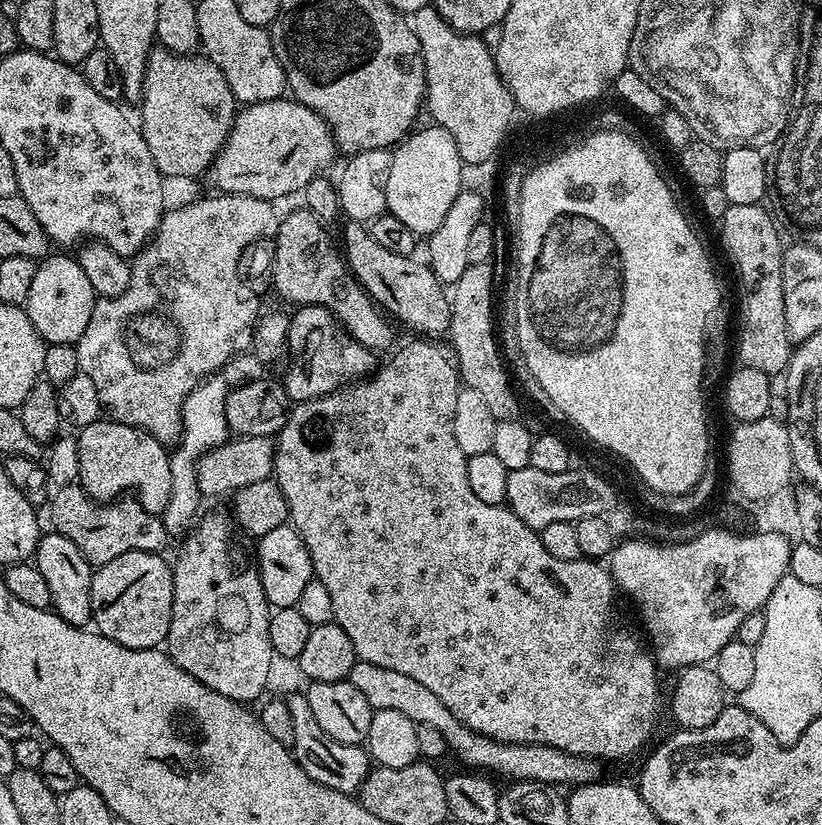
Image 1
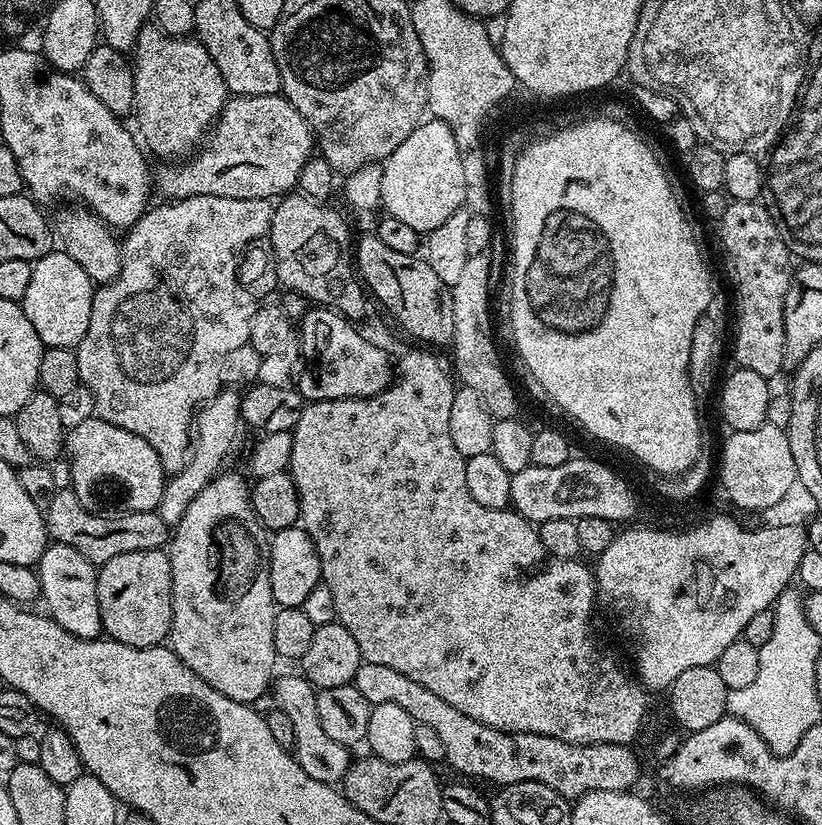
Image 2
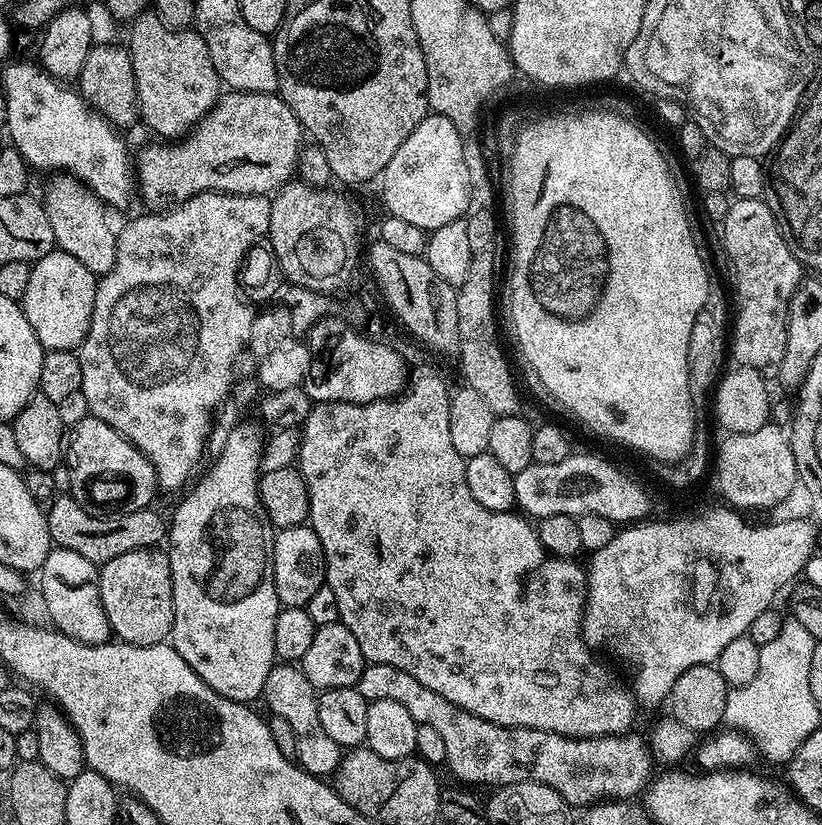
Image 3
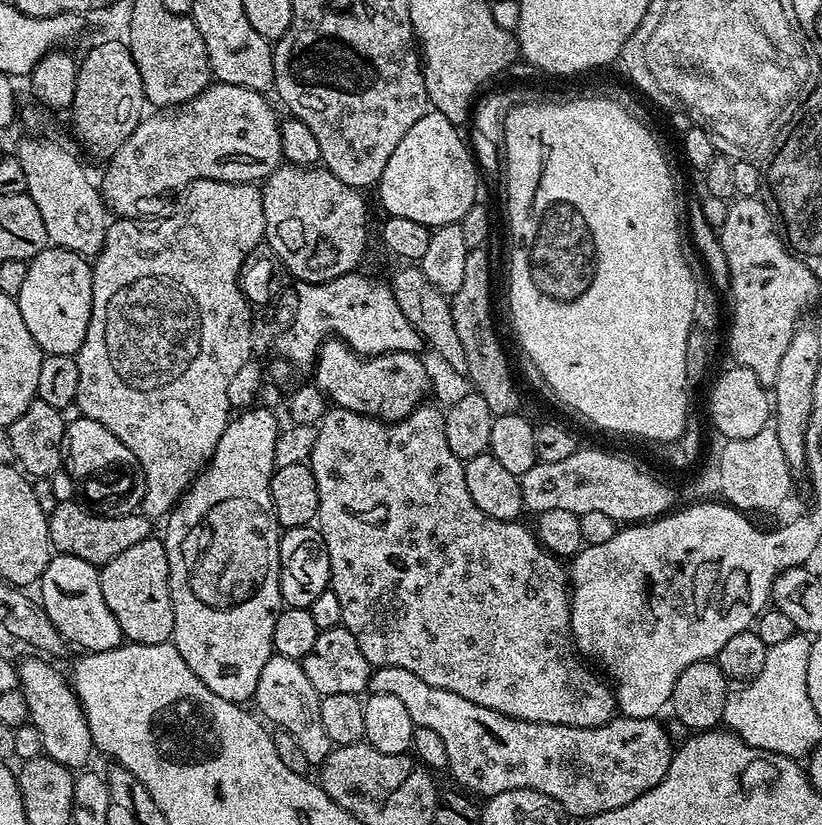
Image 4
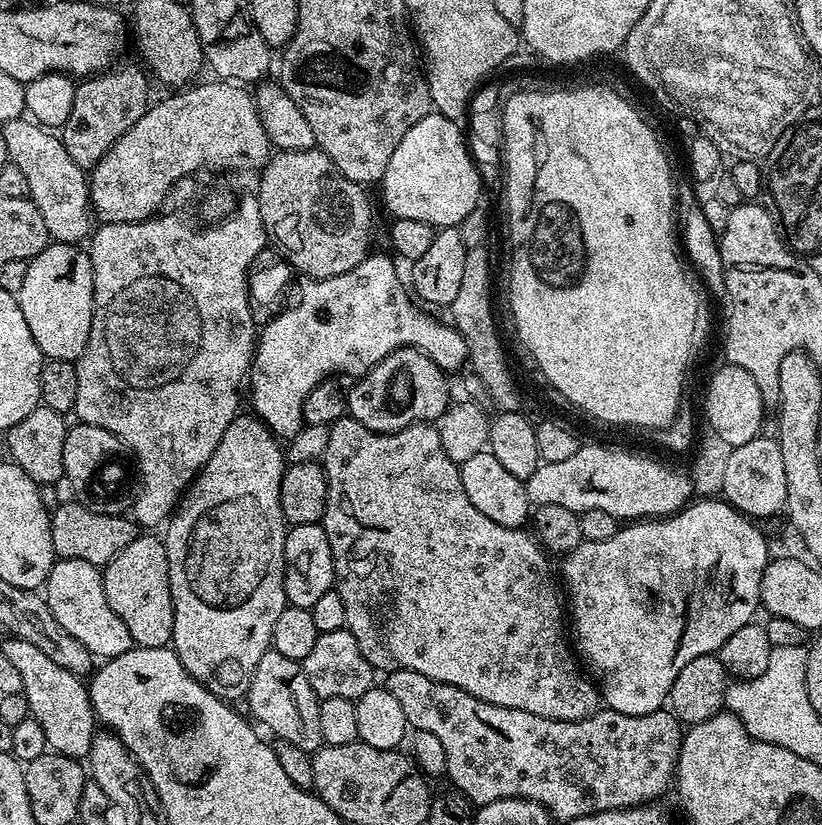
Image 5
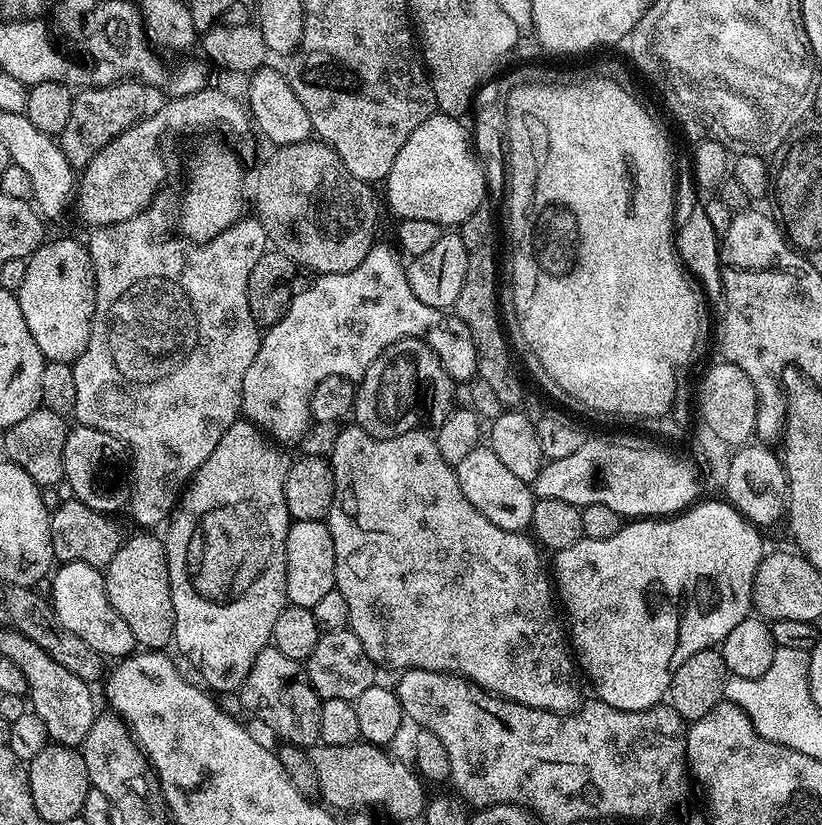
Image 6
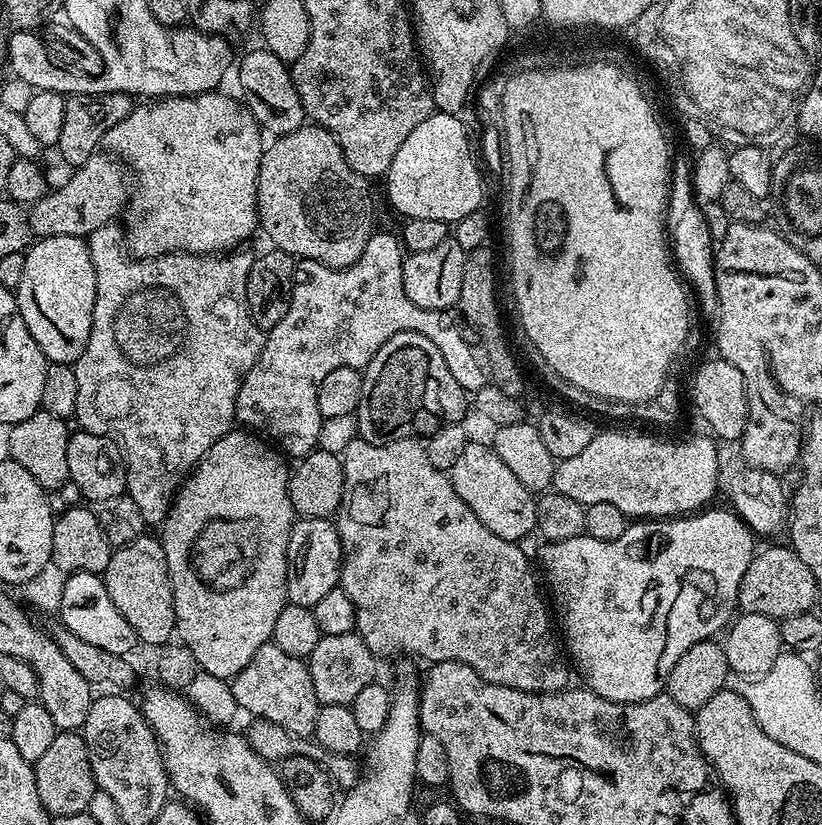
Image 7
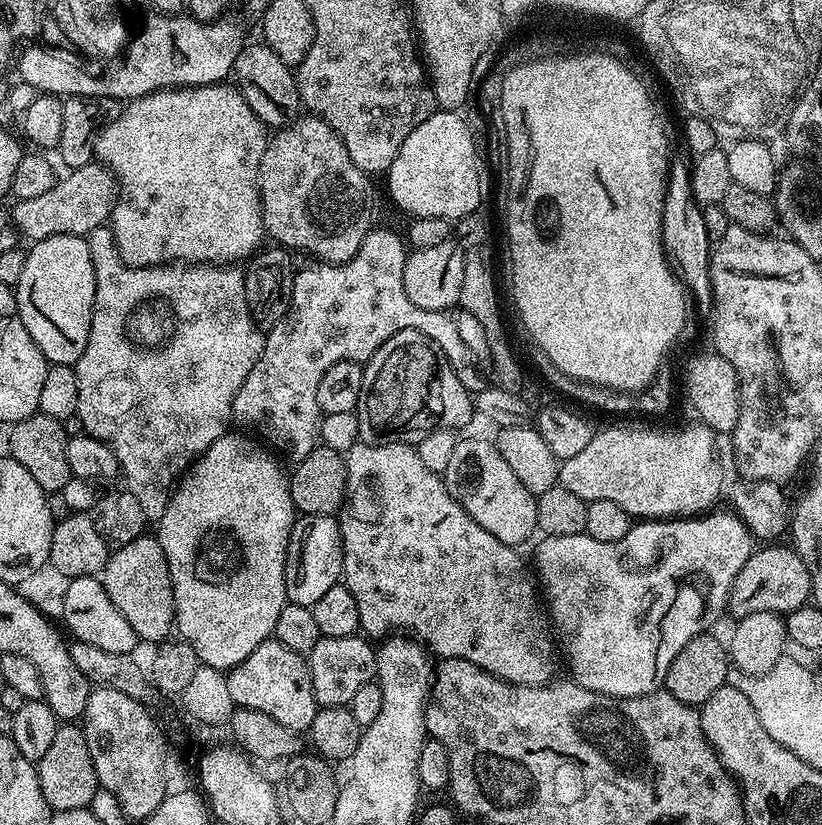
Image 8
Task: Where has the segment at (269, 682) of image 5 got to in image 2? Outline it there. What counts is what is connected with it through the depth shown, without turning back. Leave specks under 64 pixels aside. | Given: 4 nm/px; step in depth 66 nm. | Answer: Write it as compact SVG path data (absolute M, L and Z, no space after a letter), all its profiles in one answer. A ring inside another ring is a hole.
M302 674L296 676L275 677L270 688L270 697L274 703L275 711L286 714L294 726L294 755L298 766L323 784L339 785L348 773L350 763L349 749L345 745L334 742L326 730L322 730L322 722L318 722L318 706L316 705L317 689L313 688L310 681Z

